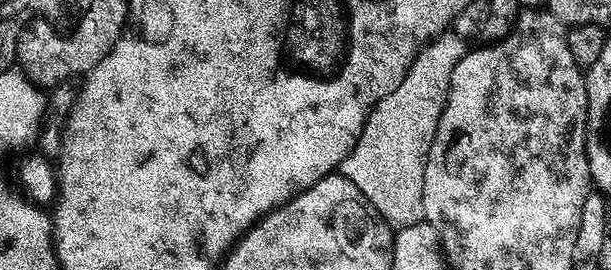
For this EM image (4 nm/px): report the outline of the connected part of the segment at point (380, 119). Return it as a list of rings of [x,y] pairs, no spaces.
[[[451,30],[429,41],[413,58],[405,78],[401,78],[401,86],[397,86],[393,94],[385,94],[385,98],[381,98],[381,102],[377,102],[375,109],[367,115],[361,134],[355,138],[355,145],[351,147],[351,153],[342,162],[342,175],[349,182],[353,182],[359,195],[369,205],[370,211],[384,225],[392,224],[392,229],[398,230],[423,220],[423,183],[429,146],[437,134],[437,122],[447,101],[453,66],[457,66],[457,62],[461,62],[461,58],[468,51],[468,41]]]

